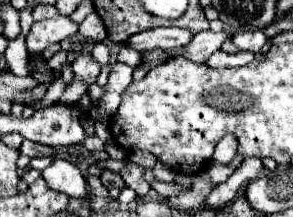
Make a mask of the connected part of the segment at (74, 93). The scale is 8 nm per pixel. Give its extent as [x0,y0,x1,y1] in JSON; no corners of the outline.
[58,78,88,103]

